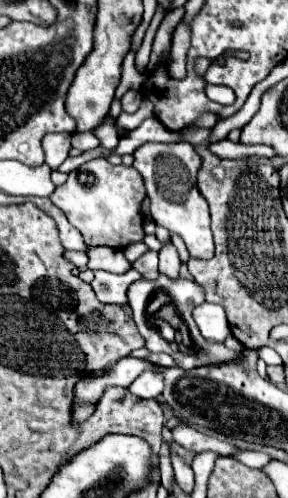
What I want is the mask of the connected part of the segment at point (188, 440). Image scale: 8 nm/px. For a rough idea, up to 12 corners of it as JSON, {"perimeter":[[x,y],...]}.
{"perimeter":[[184,419],[172,429],[178,445],[192,453],[230,455],[234,445],[218,441]]}

